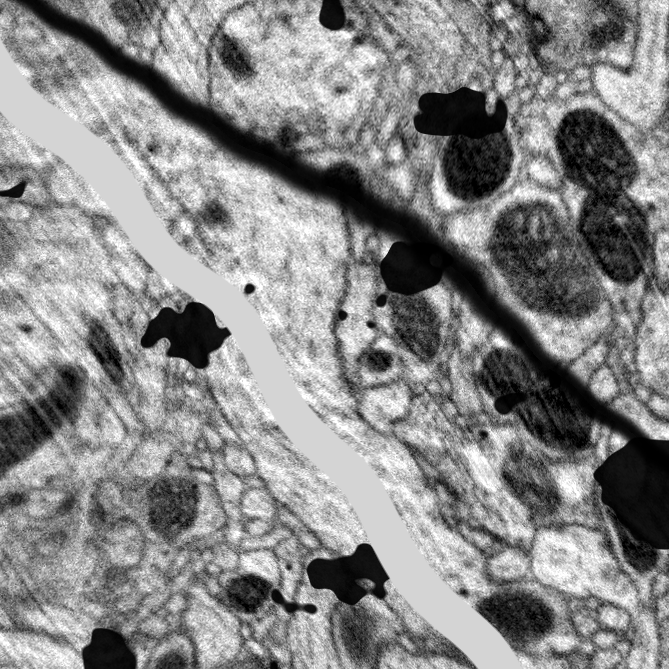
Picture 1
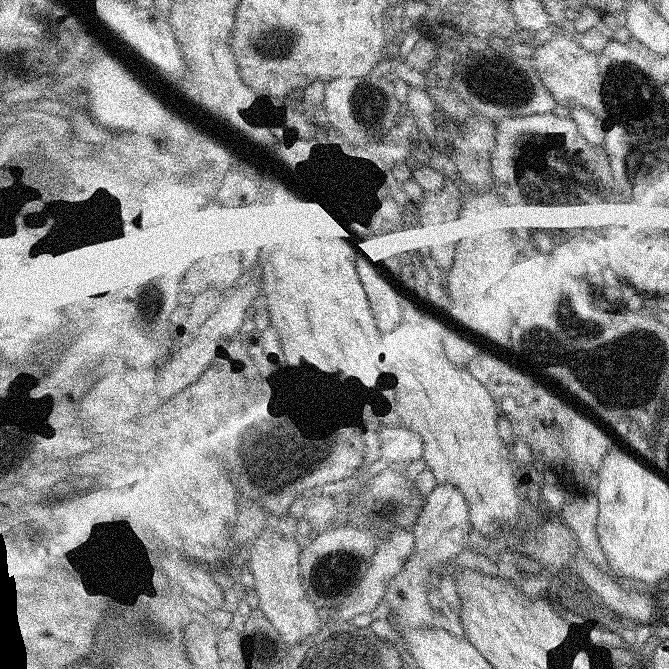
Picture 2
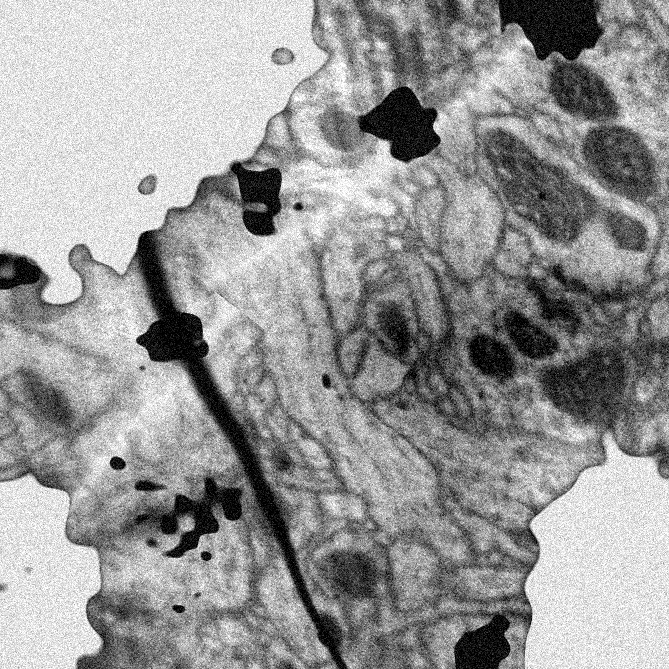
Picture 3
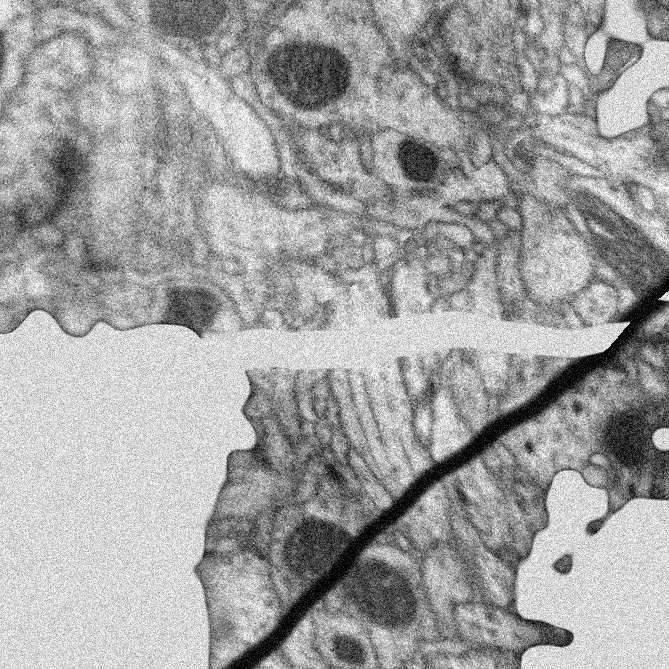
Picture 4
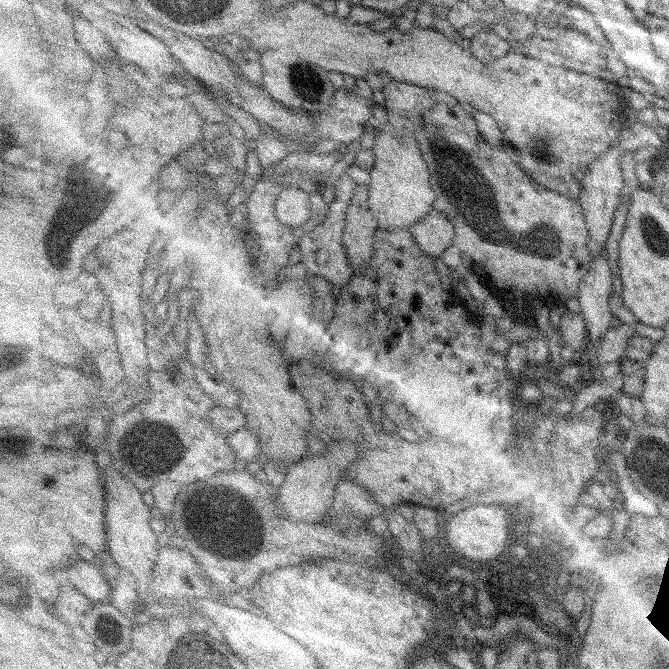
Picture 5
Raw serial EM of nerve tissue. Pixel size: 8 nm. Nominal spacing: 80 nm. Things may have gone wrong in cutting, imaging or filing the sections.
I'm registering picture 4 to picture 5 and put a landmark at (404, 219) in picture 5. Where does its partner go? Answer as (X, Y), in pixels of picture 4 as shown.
(565, 284)

